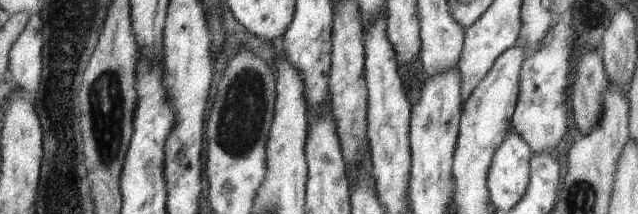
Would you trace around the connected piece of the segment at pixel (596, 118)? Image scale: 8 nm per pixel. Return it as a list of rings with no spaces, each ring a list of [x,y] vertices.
[[[585,50],[575,69],[572,105],[576,127],[581,135],[586,136],[591,134],[602,120],[611,83],[599,50]]]

